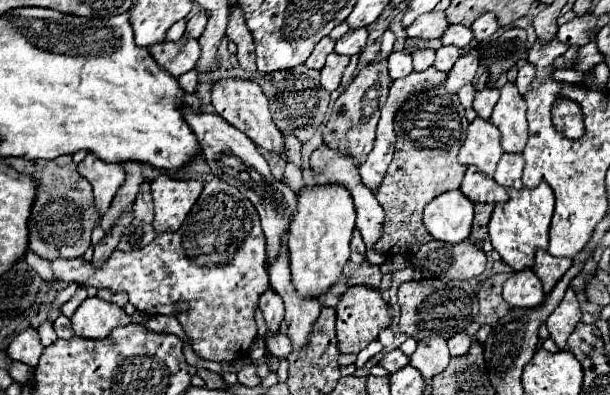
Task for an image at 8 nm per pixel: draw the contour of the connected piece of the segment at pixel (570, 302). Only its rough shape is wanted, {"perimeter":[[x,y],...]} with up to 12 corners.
{"perimeter":[[573,288],[549,314],[547,328],[557,348],[567,346],[567,336],[581,320]]}

